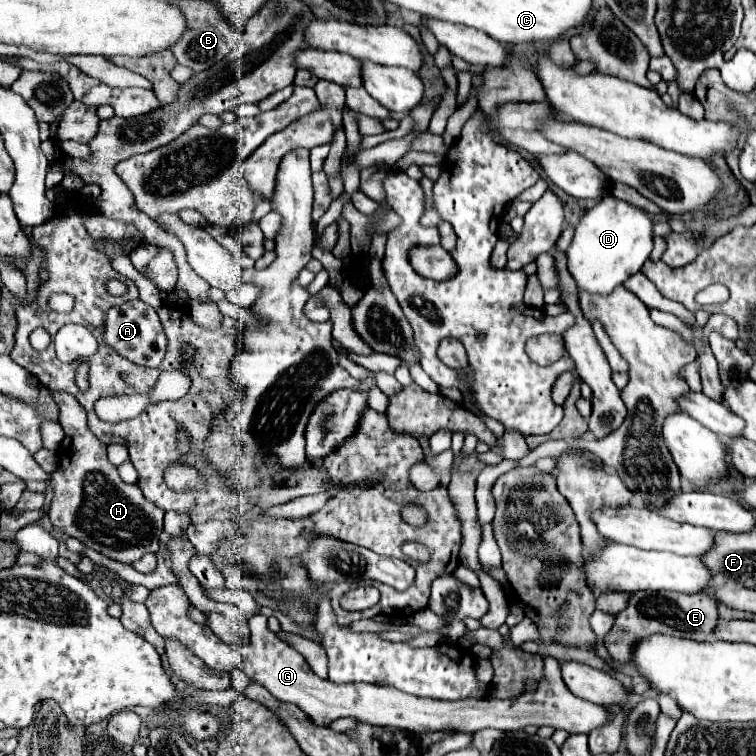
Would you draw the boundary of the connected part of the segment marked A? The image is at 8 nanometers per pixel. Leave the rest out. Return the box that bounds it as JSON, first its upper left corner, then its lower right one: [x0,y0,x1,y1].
[104,299,166,367]

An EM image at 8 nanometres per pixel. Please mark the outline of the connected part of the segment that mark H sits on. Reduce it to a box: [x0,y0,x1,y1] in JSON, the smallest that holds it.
[48,391,164,565]

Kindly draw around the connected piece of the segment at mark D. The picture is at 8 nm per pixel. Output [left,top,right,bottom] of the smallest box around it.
[566,195,654,295]

